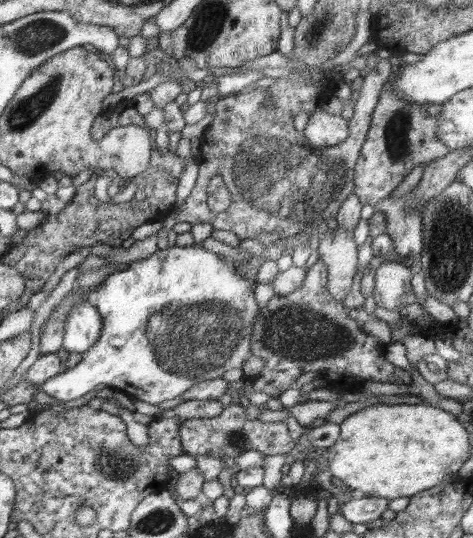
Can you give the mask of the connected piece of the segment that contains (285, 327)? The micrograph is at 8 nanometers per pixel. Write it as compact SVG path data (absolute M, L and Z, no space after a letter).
M318 260L307 270L301 287L285 296L275 295L263 306L262 314L255 322L251 335L252 353L265 360L265 367L253 381L254 390L277 398L289 390L291 382L310 371L327 380L327 388L337 394L354 390L363 380L411 384L408 371L385 360L385 350L379 338L365 334L359 324L347 316L345 306L335 302L328 290L325 263Z

